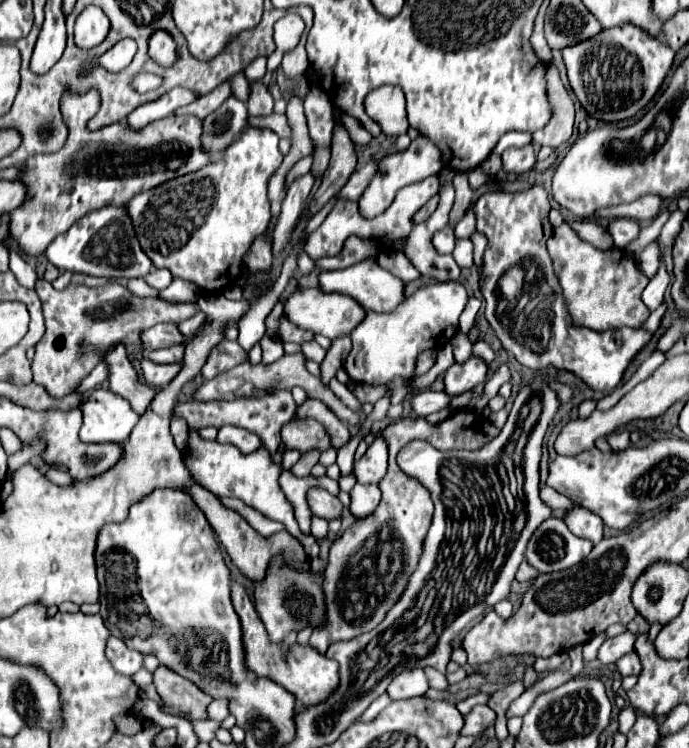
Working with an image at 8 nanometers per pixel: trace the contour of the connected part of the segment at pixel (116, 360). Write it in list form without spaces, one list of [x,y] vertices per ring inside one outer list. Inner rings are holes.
[[[115,343],[101,351],[101,361],[107,365],[109,389],[131,403],[131,407],[143,415],[155,397],[155,389],[147,383],[139,383],[135,369],[131,367],[123,343]]]

